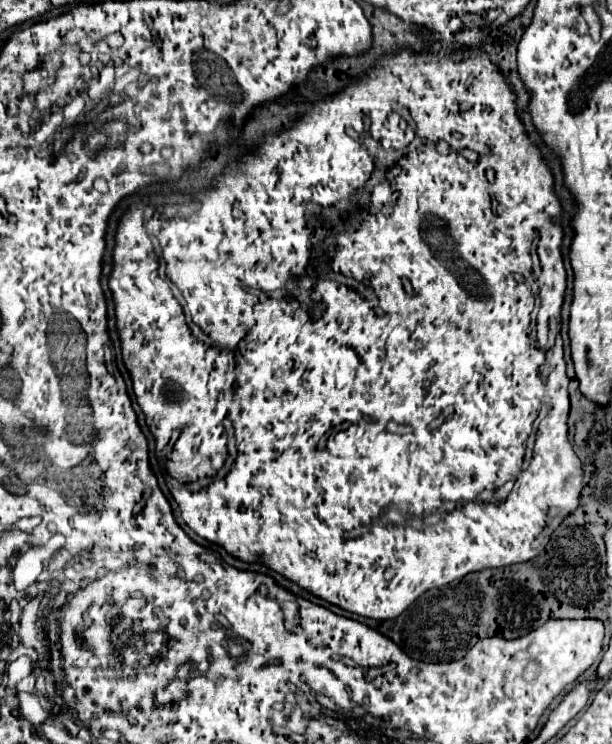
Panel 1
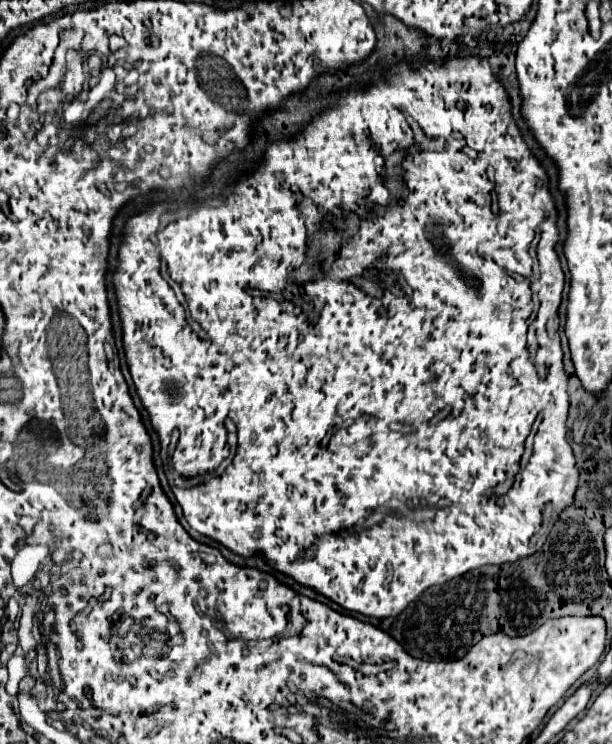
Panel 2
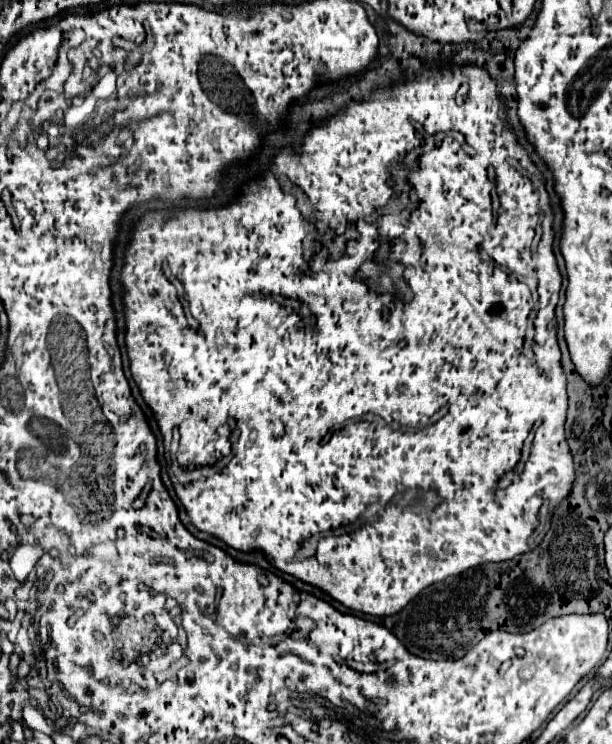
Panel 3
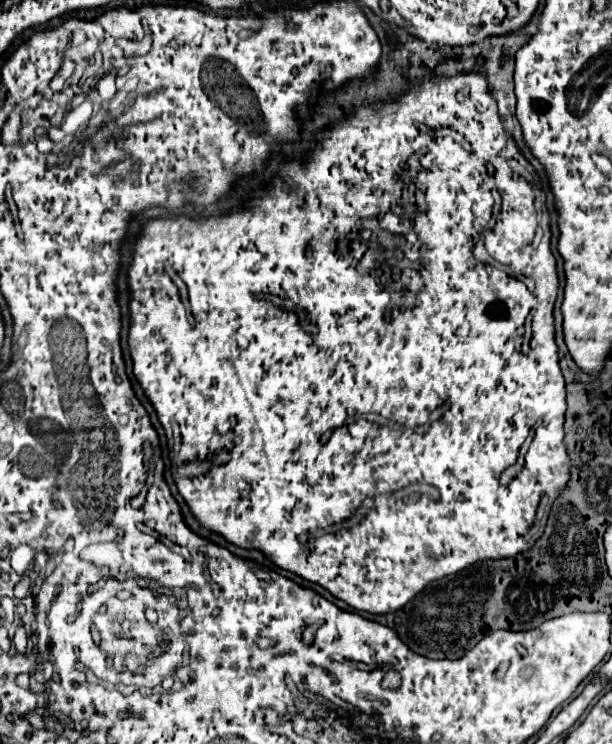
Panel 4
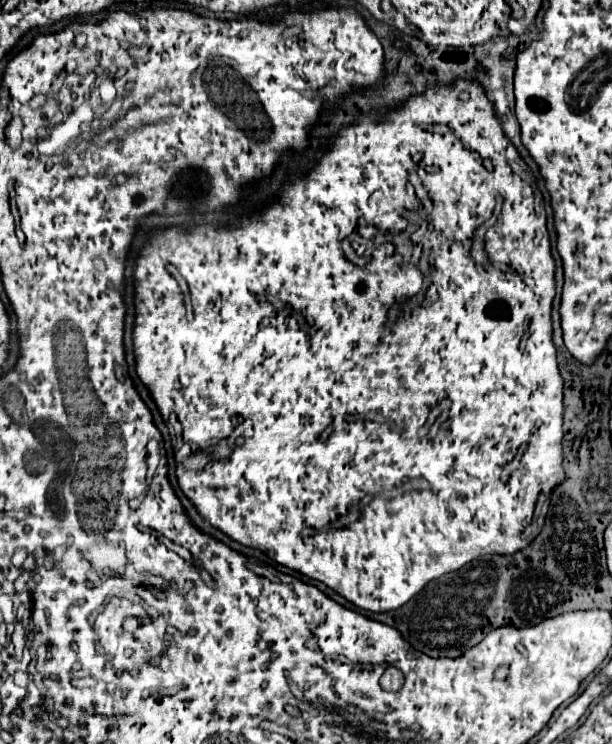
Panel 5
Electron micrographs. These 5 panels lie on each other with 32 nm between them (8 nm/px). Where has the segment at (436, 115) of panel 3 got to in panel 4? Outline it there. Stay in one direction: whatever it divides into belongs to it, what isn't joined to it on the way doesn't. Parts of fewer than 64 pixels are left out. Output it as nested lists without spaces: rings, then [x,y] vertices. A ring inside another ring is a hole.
[[[468,72],[468,74],[458,74],[458,76],[452,76],[452,78],[446,78],[446,80],[444,80],[444,78],[442,78],[442,80],[440,80],[440,78],[432,78],[432,80],[424,80],[424,82],[422,82],[422,86],[412,86],[412,88],[410,88],[410,92],[408,92],[408,94],[402,94],[402,96],[400,96],[400,100],[398,100],[398,102],[388,102],[388,104],[370,104],[370,106],[366,106],[366,108],[356,108],[356,112],[354,112],[354,114],[352,114],[352,116],[350,116],[350,118],[348,118],[348,120],[346,120],[346,122],[342,122],[342,124],[338,124],[338,126],[334,126],[334,128],[332,128],[332,130],[328,130],[328,132],[324,132],[324,134],[318,134],[318,136],[316,136],[316,138],[318,138],[318,140],[324,140],[324,146],[322,146],[322,142],[318,142],[318,146],[316,146],[316,148],[314,148],[314,154],[312,154],[312,158],[310,158],[310,160],[308,160],[308,162],[306,162],[306,164],[298,164],[298,162],[290,162],[290,164],[286,164],[286,166],[284,166],[284,168],[282,168],[282,178],[278,178],[278,180],[272,180],[272,188],[270,188],[270,190],[268,190],[268,192],[258,192],[258,194],[256,194],[256,196],[258,196],[258,198],[256,198],[256,200],[252,200],[252,204],[248,204],[248,206],[246,206],[246,208],[242,208],[242,210],[240,210],[240,208],[232,208],[232,210],[231,210],[231,211],[230,211],[230,212],[229,212],[229,211],[228,211],[228,212],[226,212],[226,213],[224,213],[224,214],[222,214],[222,215],[218,215],[218,216],[209,216],[209,217],[205,217],[205,218],[203,218],[203,217],[186,217],[186,216],[181,216],[181,217],[179,217],[179,218],[178,218],[178,220],[152,220],[152,222],[150,222],[150,224],[148,224],[148,226],[146,226],[146,230],[144,230],[144,234],[142,234],[142,238],[140,238],[140,240],[138,240],[138,244],[136,244],[136,250],[134,250],[134,258],[132,258],[132,262],[130,262],[130,270],[128,270],[128,278],[130,278],[130,288],[132,288],[132,300],[130,300],[130,312],[132,312],[132,320],[134,320],[134,324],[132,324],[132,328],[130,328],[130,354],[132,354],[132,360],[134,360],[134,376],[136,376],[136,378],[138,378],[138,382],[140,382],[140,384],[142,384],[142,388],[144,388],[144,392],[146,392],[146,396],[148,396],[148,400],[150,400],[150,402],[152,402],[152,404],[154,404],[154,406],[156,406],[156,412],[158,412],[158,418],[160,418],[160,422],[162,422],[162,426],[164,426],[164,428],[166,428],[166,432],[168,432],[168,422],[170,422],[170,420],[176,420],[176,422],[178,422],[178,424],[180,424],[180,430],[182,430],[182,448],[180,448],[180,458],[182,458],[182,460],[194,460],[194,458],[206,458],[206,456],[210,456],[210,452],[216,452],[216,450],[218,450],[218,448],[220,448],[220,446],[226,446],[226,448],[228,448],[228,446],[230,446],[230,448],[228,448],[228,452],[232,452],[232,458],[230,458],[230,462],[226,462],[226,464],[214,464],[214,466],[212,466],[212,468],[210,468],[210,472],[208,472],[208,474],[204,474],[204,476],[202,476],[202,478],[182,478],[182,484],[186,484],[186,486],[184,486],[184,490],[180,490],[180,494],[182,494],[182,496],[184,496],[184,500],[186,500],[186,502],[188,502],[188,506],[190,506],[190,510],[192,510],[192,512],[194,512],[194,516],[196,516],[196,518],[198,518],[198,522],[200,522],[200,524],[202,524],[202,526],[206,526],[206,528],[208,528],[208,530],[214,530],[214,532],[218,532],[218,534],[222,534],[222,536],[224,536],[224,538],[226,538],[226,540],[228,540],[228,542],[232,542],[232,544],[236,544],[236,546],[242,546],[242,548],[256,548],[256,550],[262,550],[262,552],[264,552],[264,554],[266,554],[266,556],[268,556],[268,558],[270,558],[270,560],[272,560],[272,562],[274,562],[274,564],[276,564],[276,566],[280,566],[280,568],[284,568],[284,570],[290,570],[290,572],[294,572],[294,574],[298,574],[298,576],[302,576],[302,578],[306,578],[306,580],[310,580],[310,582],[316,582],[316,584],[322,584],[322,586],[324,586],[324,588],[326,588],[326,590],[330,590],[330,592],[332,592],[332,594],[334,594],[334,596],[336,596],[336,598],[340,598],[340,600],[344,600],[344,602],[346,602],[346,604],[350,604],[350,606],[352,606],[352,608],[356,608],[356,610],[364,610],[364,612],[372,612],[372,614],[386,614],[386,612],[394,612],[394,610],[398,610],[398,608],[402,608],[402,606],[404,606],[404,604],[406,604],[406,602],[408,602],[408,600],[410,600],[410,598],[414,598],[414,596],[416,596],[416,594],[418,594],[418,592],[420,592],[420,590],[422,590],[422,588],[424,588],[424,586],[426,586],[426,584],[430,584],[430,582],[432,582],[432,580],[440,580],[440,578],[444,578],[444,576],[448,576],[448,574],[456,574],[456,572],[460,572],[460,570],[462,570],[462,568],[466,568],[466,566],[468,566],[468,564],[474,564],[474,562],[478,562],[478,560],[484,560],[484,558],[506,558],[506,556],[516,556],[516,554],[518,554],[518,552],[522,552],[522,550],[526,550],[526,548],[528,548],[528,540],[520,540],[520,538],[524,538],[524,536],[526,536],[526,534],[528,534],[528,530],[530,530],[530,528],[531,528],[531,526],[532,526],[532,525],[533,525],[533,523],[534,523],[534,520],[535,520],[535,515],[536,515],[536,511],[537,511],[537,507],[538,507],[538,502],[540,502],[540,498],[542,498],[542,496],[544,496],[544,494],[546,494],[546,496],[550,496],[550,498],[555,498],[555,497],[557,497],[557,496],[558,496],[558,494],[559,494],[559,493],[560,493],[560,492],[561,492],[561,491],[562,491],[562,490],[563,490],[563,489],[564,489],[564,488],[565,488],[565,486],[566,486],[566,482],[568,482],[568,468],[570,468],[570,460],[568,460],[568,454],[566,454],[566,448],[564,448],[564,430],[562,430],[562,424],[564,424],[564,412],[566,412],[566,388],[564,388],[564,378],[562,378],[562,372],[560,372],[560,366],[558,366],[558,348],[556,348],[556,342],[554,342],[554,320],[552,320],[552,308],[554,308],[554,300],[556,300],[556,294],[558,294],[558,276],[556,276],[556,260],[554,260],[554,256],[552,256],[552,252],[550,252],[550,228],[548,228],[548,222],[550,222],[550,218],[548,218],[548,210],[546,210],[546,204],[544,204],[544,202],[546,202],[546,196],[544,196],[544,192],[542,192],[542,184],[540,184],[540,180],[538,180],[538,176],[536,176],[536,172],[534,172],[534,168],[532,168],[532,166],[530,166],[530,164],[528,164],[528,160],[526,160],[526,158],[524,158],[524,156],[522,156],[522,154],[520,154],[520,150],[518,150],[518,148],[516,148],[516,144],[514,144],[514,140],[512,140],[512,138],[510,138],[510,136],[508,136],[508,134],[506,134],[506,132],[504,132],[504,128],[502,128],[502,120],[500,120],[500,118],[498,118],[498,108],[496,108],[496,100],[494,100],[494,98],[492,98],[492,96],[490,96],[490,94],[488,94],[488,84],[486,84],[486,78],[484,78],[484,76],[480,76],[480,74],[476,74],[476,72]],[[454,132],[458,132],[458,134],[460,134],[460,136],[462,136],[462,138],[464,138],[464,140],[466,140],[466,144],[468,144],[468,146],[470,146],[470,148],[464,148],[464,146],[462,146],[462,144],[460,144],[460,142],[456,142],[456,138],[454,138]],[[416,152],[424,152],[424,156],[422,156],[422,158],[420,158],[420,164],[422,164],[422,166],[420,166],[420,170],[418,170],[418,186],[420,186],[420,190],[424,190],[424,192],[426,192],[426,202],[428,202],[428,212],[426,212],[426,214],[424,214],[424,216],[416,216],[416,220],[412,220],[412,222],[410,222],[410,220],[408,220],[408,218],[404,218],[404,216],[398,216],[398,214],[396,214],[396,208],[400,208],[400,206],[402,206],[402,204],[404,204],[404,202],[414,202],[414,194],[412,194],[412,190],[404,190],[404,182],[402,182],[402,174],[404,174],[404,172],[406,172],[406,168],[408,168],[408,156],[412,156],[412,154],[416,154]],[[370,220],[376,220],[376,222],[378,222],[378,226],[380,226],[380,228],[382,228],[382,230],[388,230],[388,232],[396,232],[396,234],[404,234],[404,236],[406,236],[406,244],[408,244],[408,246],[406,246],[406,248],[410,248],[410,246],[412,246],[412,244],[416,244],[416,242],[418,242],[418,240],[424,240],[424,236],[426,236],[426,242],[430,242],[430,250],[444,250],[444,268],[448,268],[448,270],[452,270],[452,268],[456,268],[456,272],[444,272],[444,274],[442,274],[442,272],[434,272],[434,274],[432,274],[432,276],[428,276],[428,288],[426,288],[426,286],[424,286],[424,278],[422,278],[422,272],[417,272],[417,271],[415,271],[415,270],[412,270],[412,271],[411,271],[411,272],[410,272],[410,270],[402,270],[402,272],[398,272],[398,274],[396,274],[396,275],[395,275],[395,274],[394,274],[394,275],[387,275],[387,274],[386,274],[386,273],[385,273],[385,272],[384,272],[384,270],[385,270],[385,268],[386,268],[386,267],[385,267],[385,266],[382,266],[382,265],[381,265],[381,264],[380,264],[380,263],[379,263],[379,262],[377,262],[377,269],[378,269],[378,273],[376,273],[376,272],[375,272],[375,274],[374,274],[374,272],[371,272],[371,273],[370,273],[370,274],[368,274],[368,273],[367,273],[367,274],[360,274],[360,273],[358,273],[358,272],[356,272],[356,271],[357,271],[357,270],[356,270],[356,268],[354,268],[354,262],[352,262],[352,260],[348,260],[348,258],[344,258],[344,256],[340,256],[340,254],[338,254],[338,242],[340,242],[340,240],[346,240],[346,236],[352,236],[352,240],[350,240],[350,244],[348,244],[348,246],[350,246],[350,254],[354,254],[354,258],[362,258],[362,254],[364,254],[364,252],[366,252],[366,244],[368,244],[368,240],[370,240],[370,232],[372,232],[372,230],[370,230],[370,226],[372,226],[372,224],[370,224]],[[482,232],[484,232],[484,248],[486,248],[486,252],[488,252],[488,256],[490,256],[490,260],[488,260],[488,262],[484,262],[484,264],[482,264],[482,262],[478,262],[478,260],[476,260],[476,258],[474,258],[474,254],[472,254],[472,248],[474,248],[474,244],[476,244],[476,242],[478,242],[478,240],[480,240],[480,236],[482,236]],[[166,258],[168,258],[168,262],[170,262],[170,264],[172,264],[172,268],[174,268],[174,270],[176,270],[176,272],[178,272],[178,274],[180,274],[180,278],[182,278],[182,280],[184,280],[184,282],[186,282],[186,286],[188,286],[188,296],[190,296],[190,306],[192,306],[192,312],[194,312],[194,316],[196,316],[196,322],[194,322],[194,324],[192,324],[192,322],[190,322],[190,320],[188,320],[188,318],[186,318],[186,308],[184,308],[184,304],[182,304],[182,300],[180,300],[180,294],[178,294],[178,286],[176,286],[176,284],[174,284],[174,282],[172,282],[172,278],[170,278],[170,276],[168,276],[168,274],[166,274],[166,270],[164,270],[164,260],[166,260]],[[396,290],[398,290],[398,292],[402,292],[402,294],[406,294],[406,292],[410,292],[410,294],[418,294],[418,302],[416,302],[416,304],[414,304],[414,306],[412,306],[412,308],[400,308],[400,306],[394,306],[394,304],[392,304],[392,292],[396,292]],[[400,392],[404,392],[404,432],[400,432]],[[446,400],[448,400],[448,402],[450,402],[450,408],[448,408],[448,410],[446,410],[446,412],[444,412],[444,414],[442,414],[442,418],[440,418],[440,420],[436,420],[436,422],[432,422],[432,424],[430,424],[430,426],[426,426],[426,422],[428,422],[428,416],[430,416],[430,414],[432,414],[432,410],[436,410],[436,408],[438,408],[438,406],[440,406],[440,404],[444,404],[444,402],[446,402]],[[388,404],[392,404],[392,428],[388,428]],[[534,426],[536,426],[536,430],[534,430],[534,440],[532,440],[532,444],[530,444],[530,454],[526,454],[526,458],[524,458],[524,468],[522,468],[522,470],[524,470],[524,472],[532,472],[532,470],[536,470],[536,472],[534,472],[534,476],[532,476],[532,474],[530,474],[530,476],[526,476],[526,474],[524,474],[524,478],[522,478],[522,472],[520,472],[520,474],[516,474],[516,476],[514,476],[514,480],[512,480],[512,482],[510,482],[510,484],[508,484],[508,486],[502,486],[502,484],[500,484],[500,474],[502,474],[502,470],[506,470],[506,468],[508,468],[508,466],[512,466],[512,464],[514,464],[514,462],[516,462],[516,456],[518,456],[518,450],[520,450],[520,446],[522,446],[522,442],[524,442],[524,440],[526,440],[526,438],[528,438],[528,434],[530,434],[530,430],[532,430],[532,428],[534,428]],[[518,478],[520,478],[520,482],[522,482],[522,484],[524,484],[524,486],[526,486],[526,484],[532,484],[532,486],[528,486],[528,488],[526,488],[526,490],[524,490],[524,492],[522,492],[522,490],[518,490],[518,488],[520,488],[520,482],[518,482]],[[422,480],[424,480],[424,482],[428,482],[428,484],[432,484],[432,486],[434,486],[434,488],[436,488],[436,490],[438,490],[438,494],[440,494],[440,496],[438,496],[438,500],[434,500],[434,498],[432,498],[432,496],[428,496],[428,494],[422,494],[422,496],[408,496],[408,498],[404,498],[404,499],[403,499],[403,500],[397,500],[397,501],[396,501],[396,502],[395,502],[395,503],[394,503],[394,506],[393,506],[393,509],[392,509],[392,510],[389,510],[389,504],[383,504],[383,497],[381,497],[381,496],[380,496],[380,497],[379,497],[379,496],[378,496],[378,494],[380,494],[380,492],[392,492],[392,490],[396,490],[396,488],[404,488],[404,486],[408,486],[408,484],[412,484],[412,482],[422,482]],[[368,496],[378,496],[378,497],[376,497],[376,498],[375,498],[375,499],[374,499],[374,502],[375,502],[375,508],[374,508],[374,509],[373,509],[373,510],[371,510],[371,511],[369,511],[369,513],[368,513],[368,515],[367,515],[367,516],[366,516],[366,518],[364,518],[364,519],[363,519],[363,520],[362,520],[362,521],[361,521],[361,522],[360,522],[360,523],[359,523],[359,524],[356,524],[356,526],[352,526],[352,528],[348,528],[348,530],[342,530],[342,532],[324,532],[324,530],[326,530],[326,528],[328,528],[328,526],[332,526],[332,524],[336,524],[336,522],[342,522],[342,520],[346,520],[346,518],[350,518],[350,516],[352,516],[352,514],[354,514],[354,510],[356,510],[356,508],[358,508],[358,506],[360,506],[360,504],[362,504],[362,500],[364,500],[364,498],[368,498]]]

